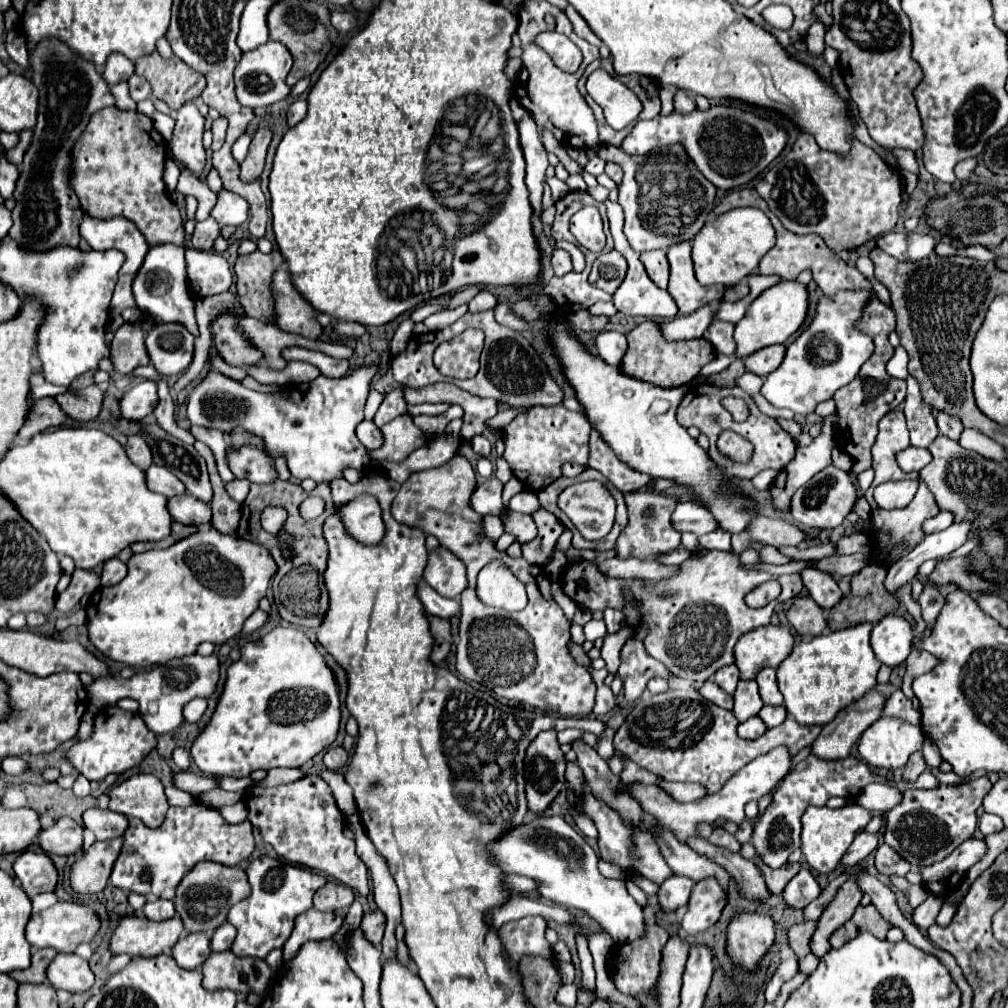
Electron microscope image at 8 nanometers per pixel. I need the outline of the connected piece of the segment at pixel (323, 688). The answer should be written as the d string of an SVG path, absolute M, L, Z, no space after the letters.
M275 628L257 642L245 644L241 648L241 658L229 666L217 710L207 728L193 742L191 756L201 772L213 776L249 776L253 770L271 770L277 766L299 768L335 742L339 724L339 684L325 656L301 630Z

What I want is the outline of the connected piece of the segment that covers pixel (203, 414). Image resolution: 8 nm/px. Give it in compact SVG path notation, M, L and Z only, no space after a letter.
M361 366L343 378L319 376L313 382L290 387L287 396L281 392L265 394L245 388L241 380L233 380L209 368L189 392L187 418L195 426L217 428L223 434L239 426L261 438L263 450L269 456L283 456L293 478L311 478L317 484L331 484L343 478L345 468L363 470L365 464L369 464L367 450L357 440L355 428L363 420L369 384L375 374L377 368Z

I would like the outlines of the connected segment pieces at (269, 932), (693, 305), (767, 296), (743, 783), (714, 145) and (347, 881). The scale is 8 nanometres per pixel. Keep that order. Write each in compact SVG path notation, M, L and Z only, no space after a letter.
M269 856L253 860L245 872L251 884L251 894L229 910L227 920L237 928L237 938L231 950L237 956L265 958L273 948L281 948L287 942L295 916L311 908L313 894L327 882L327 878L323 874Z
M691 240L673 244L667 248L667 260L671 264L669 294L675 298L679 314L691 314L705 304L719 302L725 286L701 286L695 280L691 262Z
M781 280L773 288L767 288L765 292L761 292L759 298L753 300L743 320L739 320L735 326L737 356L745 358L765 346L783 344L789 336L793 336L803 326L807 312L809 312L809 292L805 284L797 280Z
M775 748L775 750L767 752L767 756L759 756L755 762L751 762L743 770L739 770L719 792L709 794L709 796L705 796L701 800L695 800L695 802L689 802L689 804L681 804L681 802L673 800L671 794L667 794L657 784L631 782L631 784L623 784L621 788L639 802L643 812L651 814L657 820L659 828L671 830L681 844L687 844L687 838L699 836L697 826L701 822L715 824L719 818L723 818L723 820L741 824L743 818L745 818L745 812L743 812L745 804L753 798L761 798L763 794L769 794L775 788L775 784L789 772L789 766L791 766L791 758L789 758L787 748Z
M715 104L707 112L695 110L691 116L679 116L673 112L669 116L641 120L623 140L621 150L627 154L647 154L653 148L671 146L675 142L681 142L687 148L687 154L695 160L695 166L707 176L707 180L721 190L733 190L751 182L781 154L787 144L787 132L771 120L753 116L739 106Z
M303 776L275 788L251 788L249 794L253 798L247 800L249 822L261 830L265 842L269 842L281 858L325 872L337 882L355 888L361 896L369 894L367 866L355 854L355 840L343 836L345 816L321 776Z

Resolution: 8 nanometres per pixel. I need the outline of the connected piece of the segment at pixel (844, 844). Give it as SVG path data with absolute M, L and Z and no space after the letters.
M847 804L843 808L827 808L827 806L809 806L801 818L803 822L803 832L801 832L801 850L807 860L807 864L817 870L819 874L829 874L833 872L849 844L853 842L855 834L859 834L867 822L873 818L871 810L859 806L859 804Z

